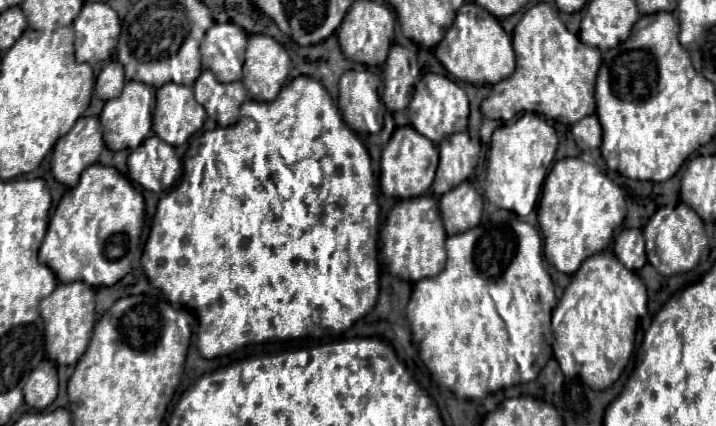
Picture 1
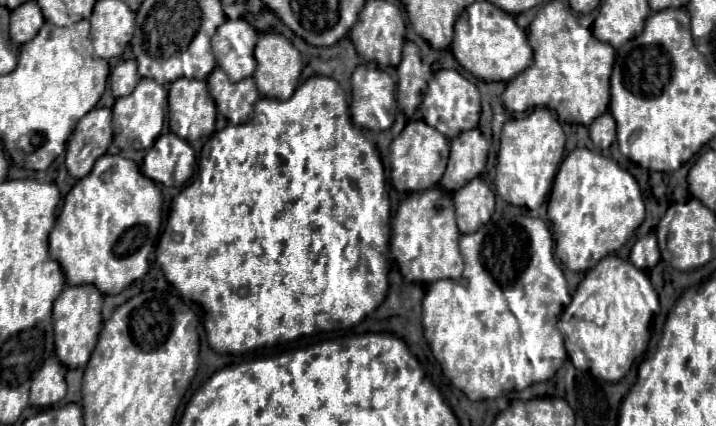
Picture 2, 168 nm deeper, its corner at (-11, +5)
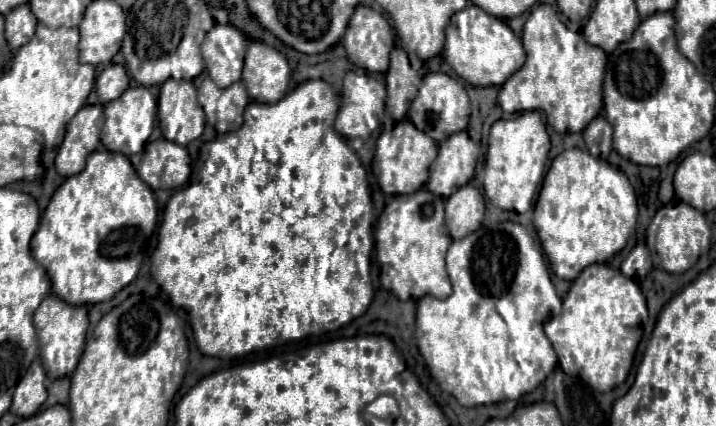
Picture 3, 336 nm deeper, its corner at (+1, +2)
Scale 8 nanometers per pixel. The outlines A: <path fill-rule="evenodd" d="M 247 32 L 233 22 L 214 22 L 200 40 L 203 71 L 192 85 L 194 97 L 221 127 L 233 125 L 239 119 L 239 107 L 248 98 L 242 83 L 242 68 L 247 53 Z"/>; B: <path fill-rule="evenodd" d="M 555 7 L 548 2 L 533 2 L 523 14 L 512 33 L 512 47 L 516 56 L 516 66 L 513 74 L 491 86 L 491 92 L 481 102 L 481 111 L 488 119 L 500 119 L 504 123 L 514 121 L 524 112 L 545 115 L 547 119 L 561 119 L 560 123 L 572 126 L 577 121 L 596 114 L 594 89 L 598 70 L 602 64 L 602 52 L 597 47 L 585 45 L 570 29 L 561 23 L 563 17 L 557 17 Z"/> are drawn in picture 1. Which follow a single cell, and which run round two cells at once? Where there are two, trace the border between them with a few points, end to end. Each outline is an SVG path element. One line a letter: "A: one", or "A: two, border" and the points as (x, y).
A: two, border (203, 70), (208, 68), (221, 82), (241, 80)
B: one

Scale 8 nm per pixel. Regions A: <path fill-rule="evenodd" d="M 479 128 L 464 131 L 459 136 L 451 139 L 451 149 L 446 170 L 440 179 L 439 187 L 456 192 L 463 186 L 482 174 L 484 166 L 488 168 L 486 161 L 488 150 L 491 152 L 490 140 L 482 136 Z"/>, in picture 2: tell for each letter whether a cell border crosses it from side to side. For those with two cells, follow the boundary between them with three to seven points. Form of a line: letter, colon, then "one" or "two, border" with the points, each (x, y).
A: one

